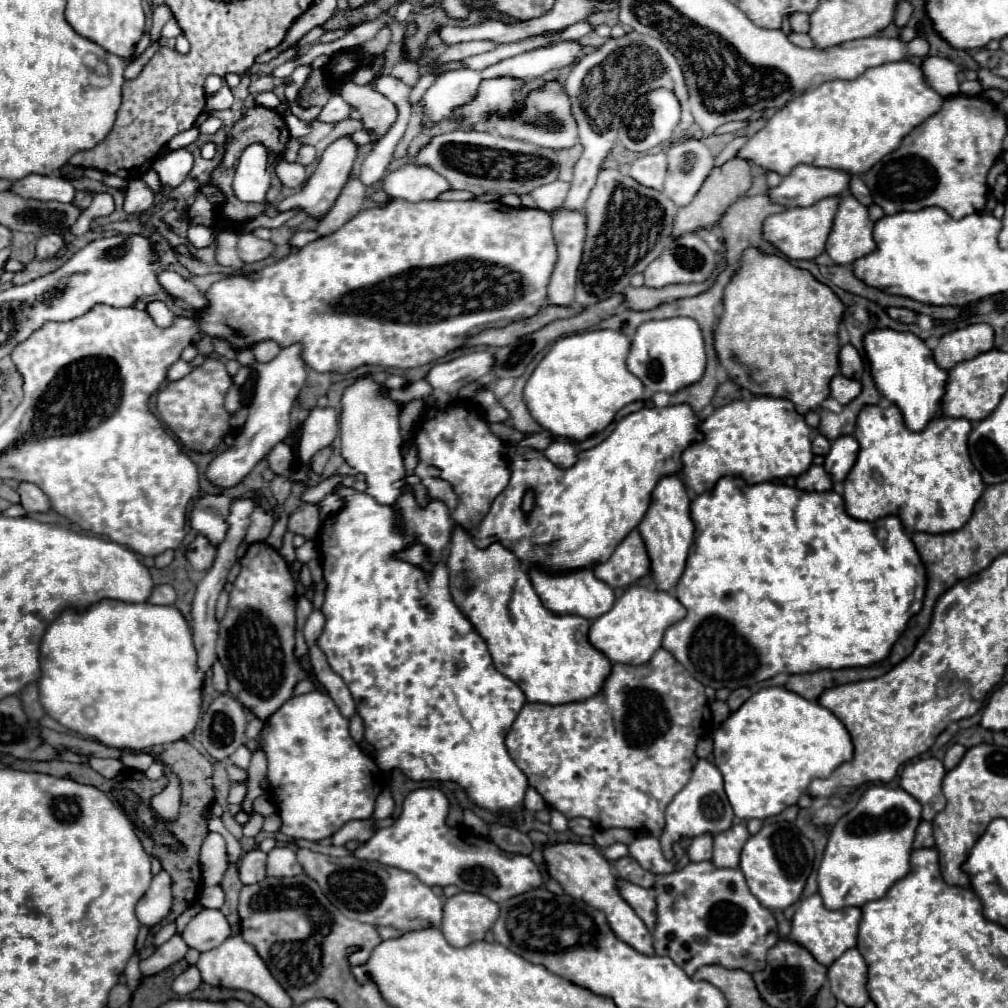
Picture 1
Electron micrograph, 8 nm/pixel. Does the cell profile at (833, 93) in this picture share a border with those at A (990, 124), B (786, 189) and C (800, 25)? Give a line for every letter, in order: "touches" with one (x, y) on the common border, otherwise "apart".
A: touches (903, 138)
B: touches (819, 167)
C: apart

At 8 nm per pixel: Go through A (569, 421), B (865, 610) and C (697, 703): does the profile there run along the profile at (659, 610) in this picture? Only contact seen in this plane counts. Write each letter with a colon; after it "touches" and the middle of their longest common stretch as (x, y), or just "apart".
A: apart
B: touches (677, 620)
C: touches (637, 664)

